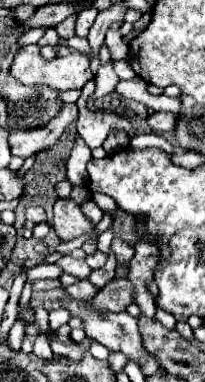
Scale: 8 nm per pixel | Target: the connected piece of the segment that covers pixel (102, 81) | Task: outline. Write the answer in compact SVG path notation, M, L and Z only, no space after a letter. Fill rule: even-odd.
M110 59L108 63L101 65L95 75L96 89L94 93L87 99L87 107L92 111L100 111L99 108L92 104L92 100L96 100L100 93L111 93L115 91L116 85L120 81L114 67L114 60Z

